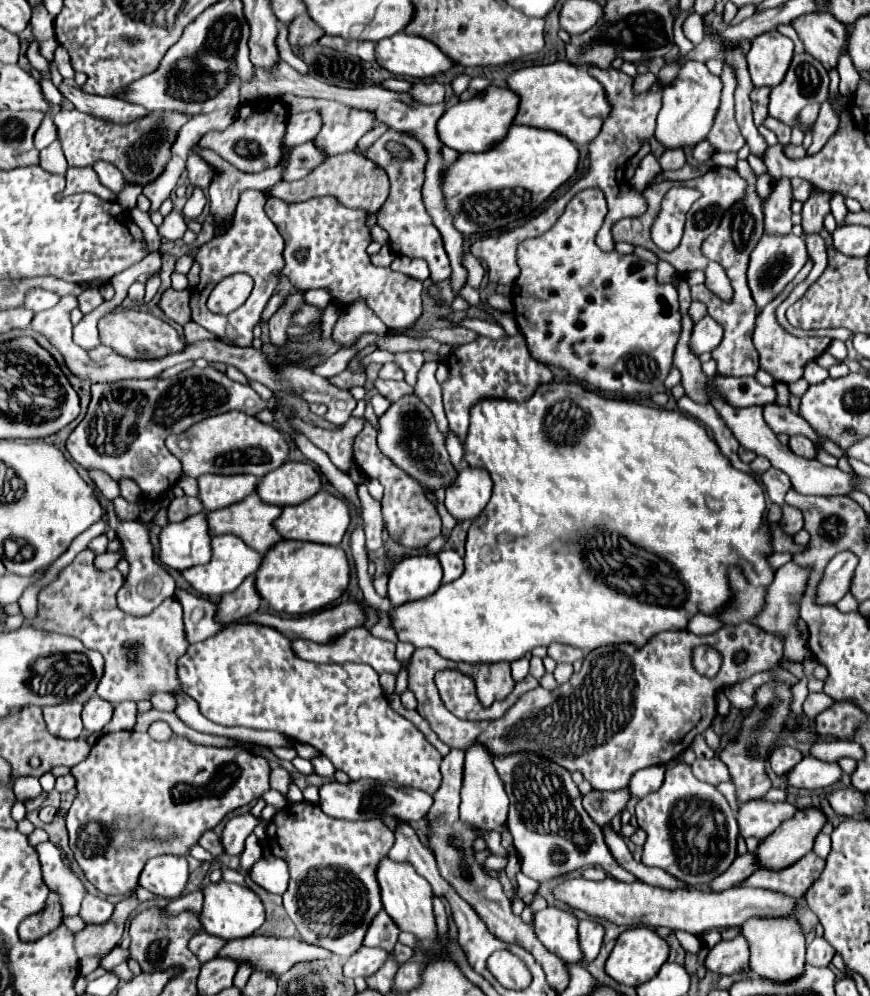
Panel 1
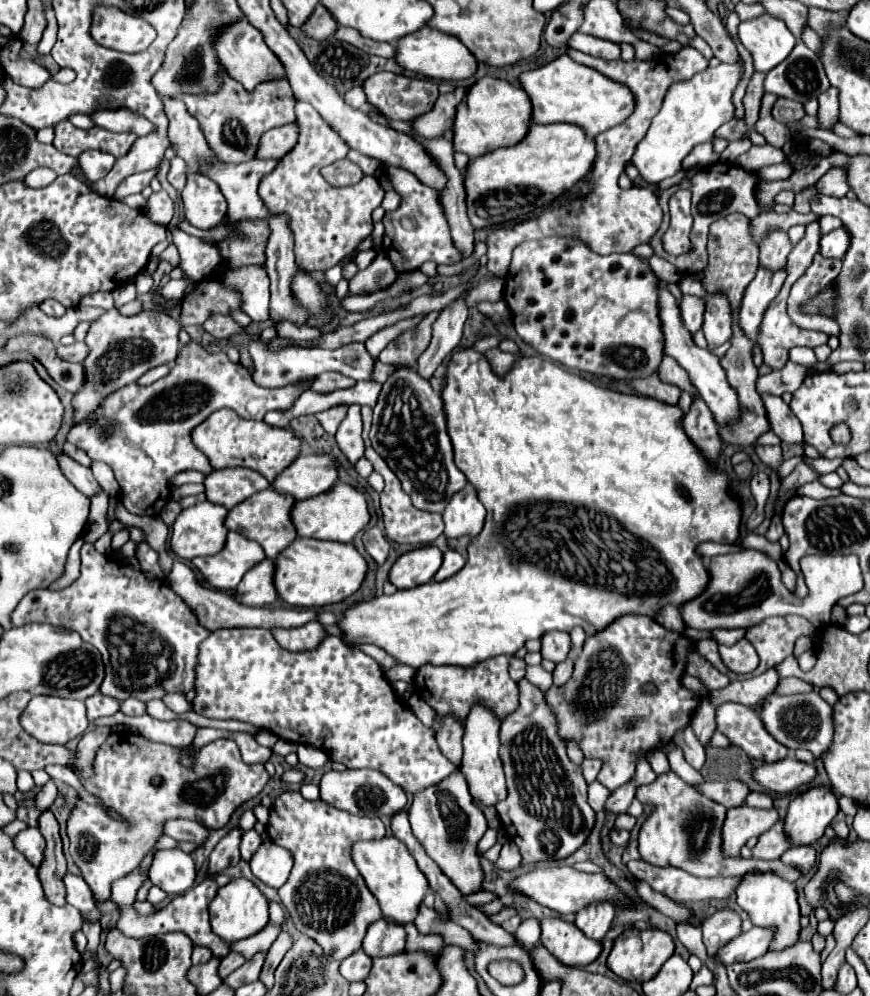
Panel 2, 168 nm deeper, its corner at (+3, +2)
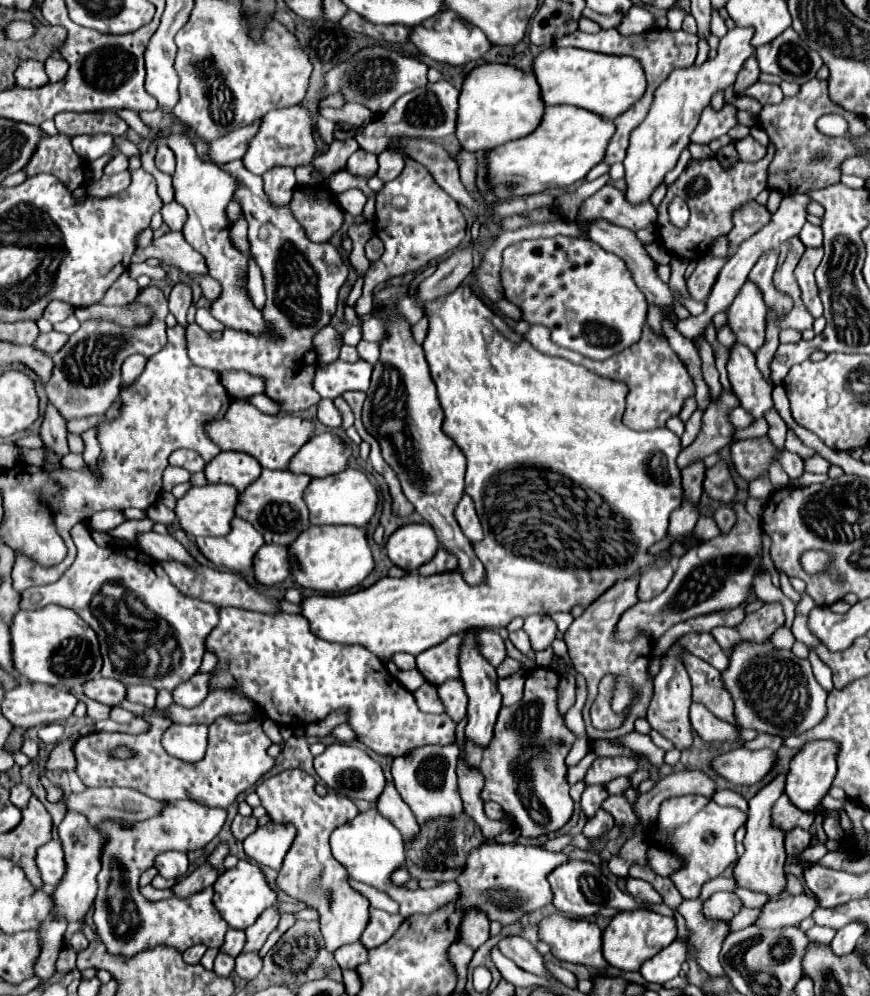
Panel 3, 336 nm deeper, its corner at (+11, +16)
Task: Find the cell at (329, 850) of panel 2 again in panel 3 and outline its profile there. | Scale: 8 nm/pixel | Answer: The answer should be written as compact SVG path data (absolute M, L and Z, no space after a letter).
M299 768L283 770L281 774L267 778L257 786L255 792L259 794L261 806L267 810L273 822L291 822L295 828L299 828L297 838L287 852L283 868L277 876L277 886L291 898L297 898L299 902L305 902L309 908L319 912L321 932L329 952L335 952L343 944L357 942L369 922L369 900L347 884L345 868L341 868L341 864L337 864L329 852L331 832L337 826L353 820L353 816L359 812L357 806L349 798L337 796L333 792L321 798L315 792L315 778Z

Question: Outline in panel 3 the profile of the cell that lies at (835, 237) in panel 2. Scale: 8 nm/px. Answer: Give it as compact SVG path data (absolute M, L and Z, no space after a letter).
M805 222L803 230L799 232L799 240L811 248L811 246L821 246L823 244L823 236L821 236L821 226L813 226L809 222Z

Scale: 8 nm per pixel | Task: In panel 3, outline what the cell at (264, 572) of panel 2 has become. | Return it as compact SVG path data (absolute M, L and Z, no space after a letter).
M263 544L255 560L255 578L265 586L273 586L291 576L289 548L277 544Z

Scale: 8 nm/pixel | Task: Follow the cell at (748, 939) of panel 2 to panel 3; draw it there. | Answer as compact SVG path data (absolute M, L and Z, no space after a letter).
M809 894L799 896L787 896L781 900L769 900L763 906L763 914L757 920L757 924L769 924L769 928L779 926L799 926L799 922L811 912L819 908L819 900Z

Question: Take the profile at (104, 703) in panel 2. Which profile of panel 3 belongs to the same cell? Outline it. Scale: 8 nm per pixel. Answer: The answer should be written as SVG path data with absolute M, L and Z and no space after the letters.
M93 678L83 684L85 696L105 704L105 706L117 706L125 700L127 686L113 678Z

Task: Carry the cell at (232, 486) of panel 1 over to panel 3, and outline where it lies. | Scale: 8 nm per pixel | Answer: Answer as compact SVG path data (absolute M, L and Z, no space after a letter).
M221 452L205 466L205 476L213 484L231 484L243 492L261 476L261 464L245 452Z

